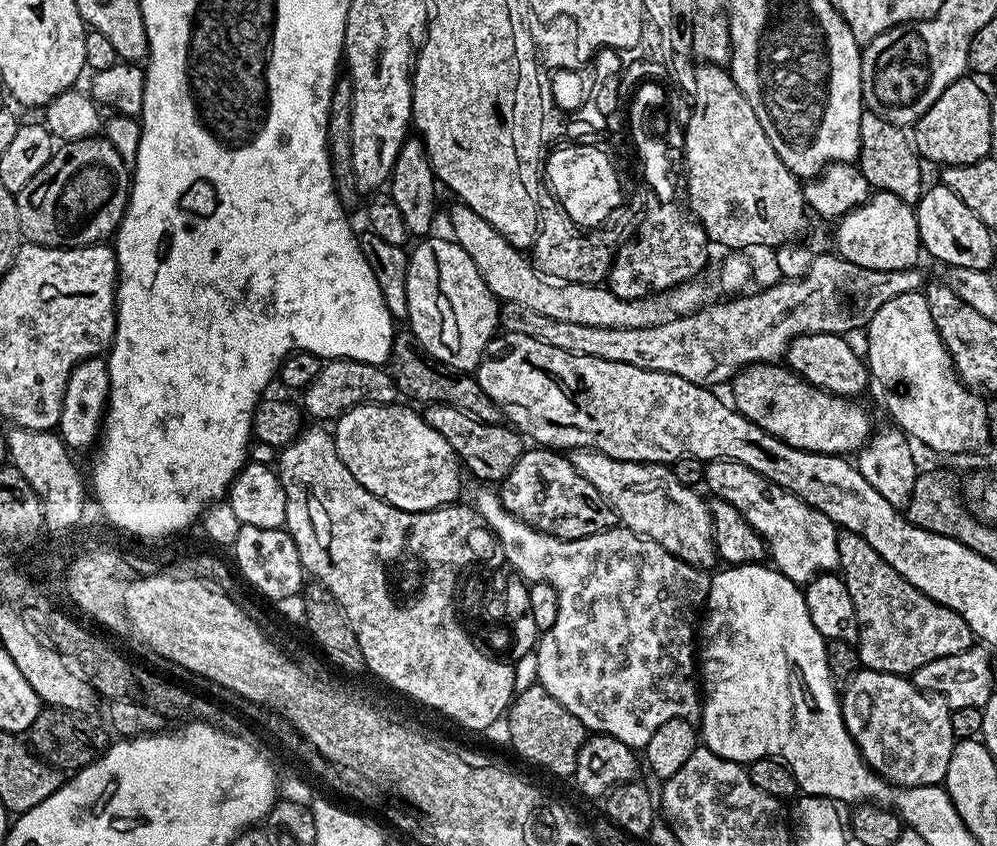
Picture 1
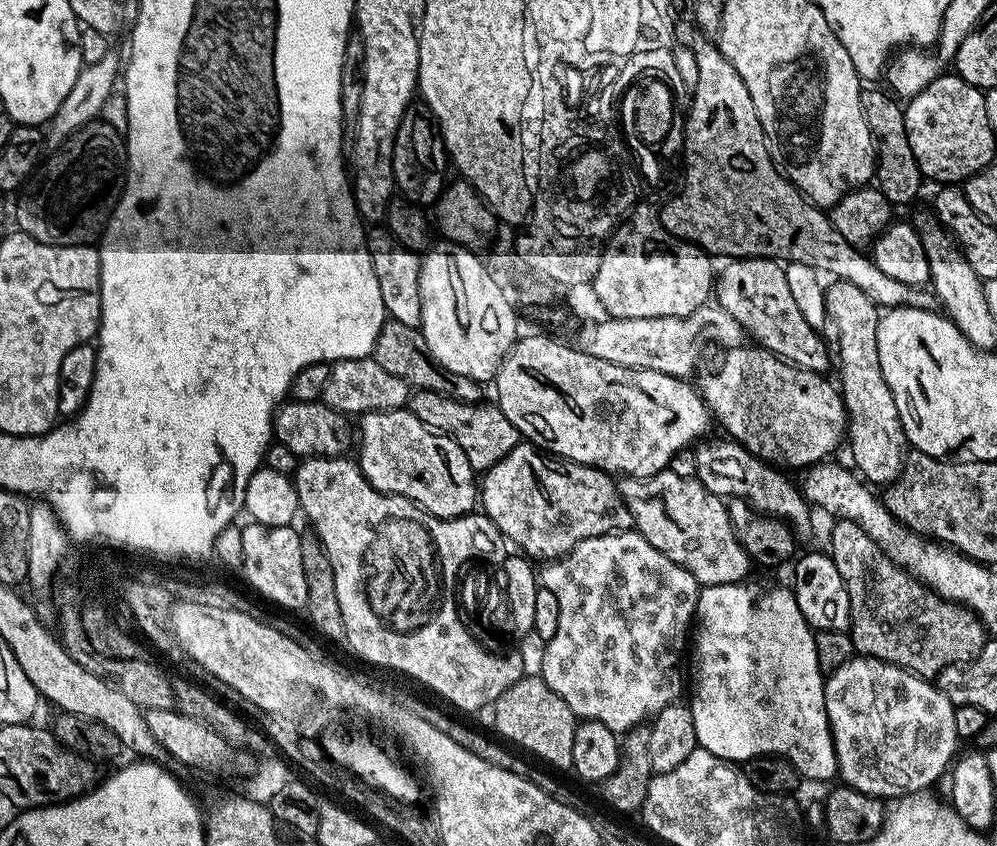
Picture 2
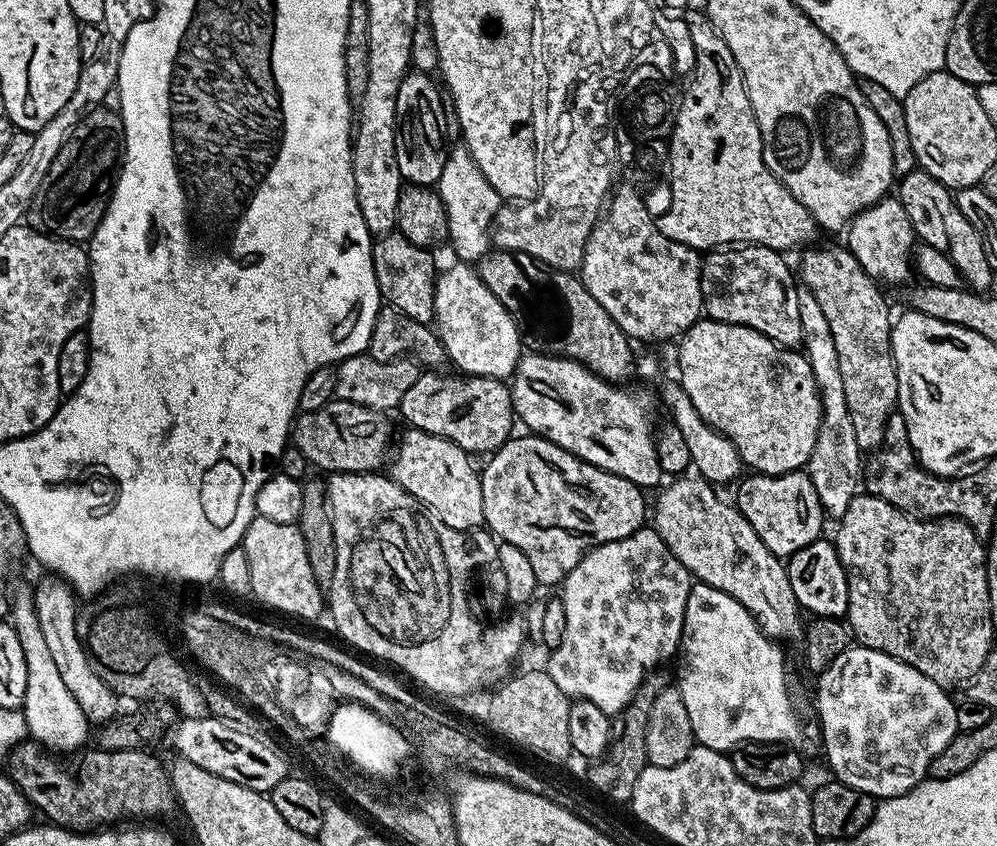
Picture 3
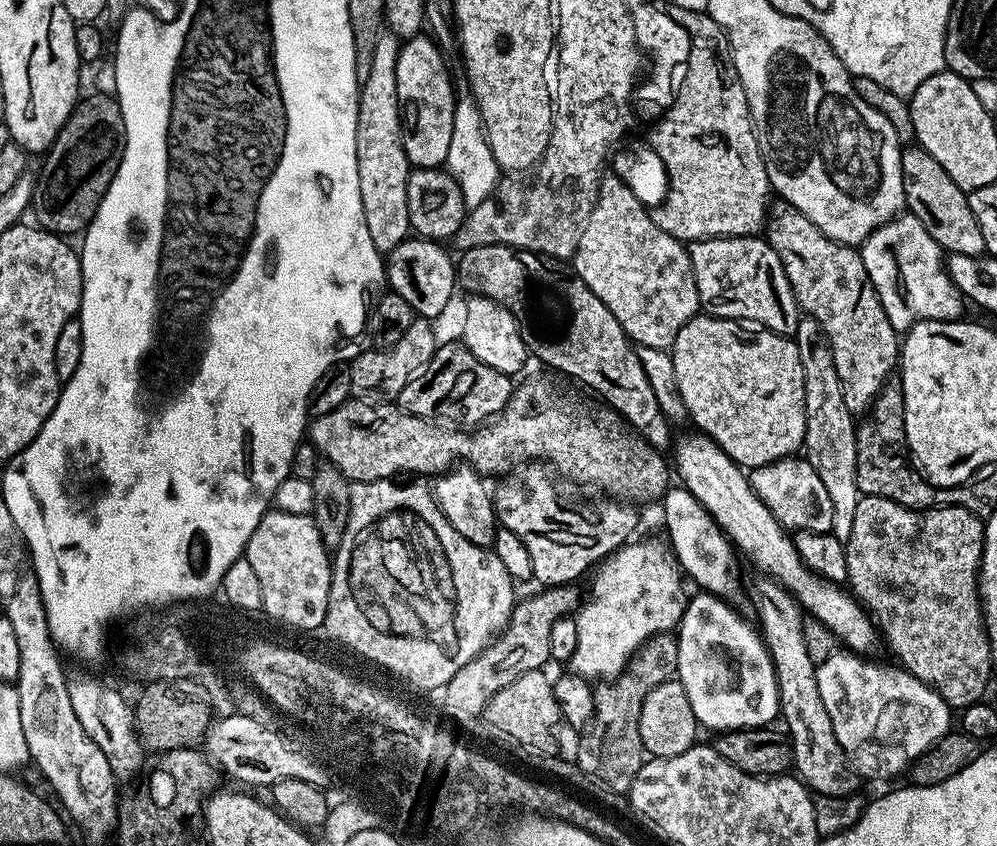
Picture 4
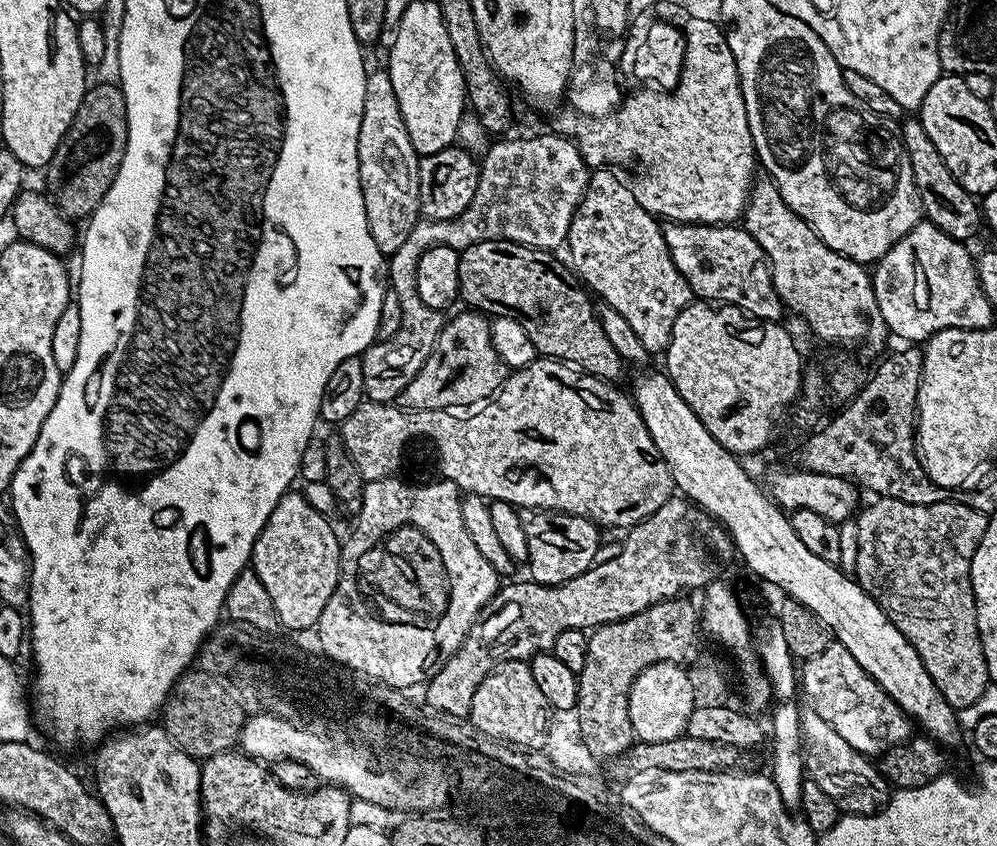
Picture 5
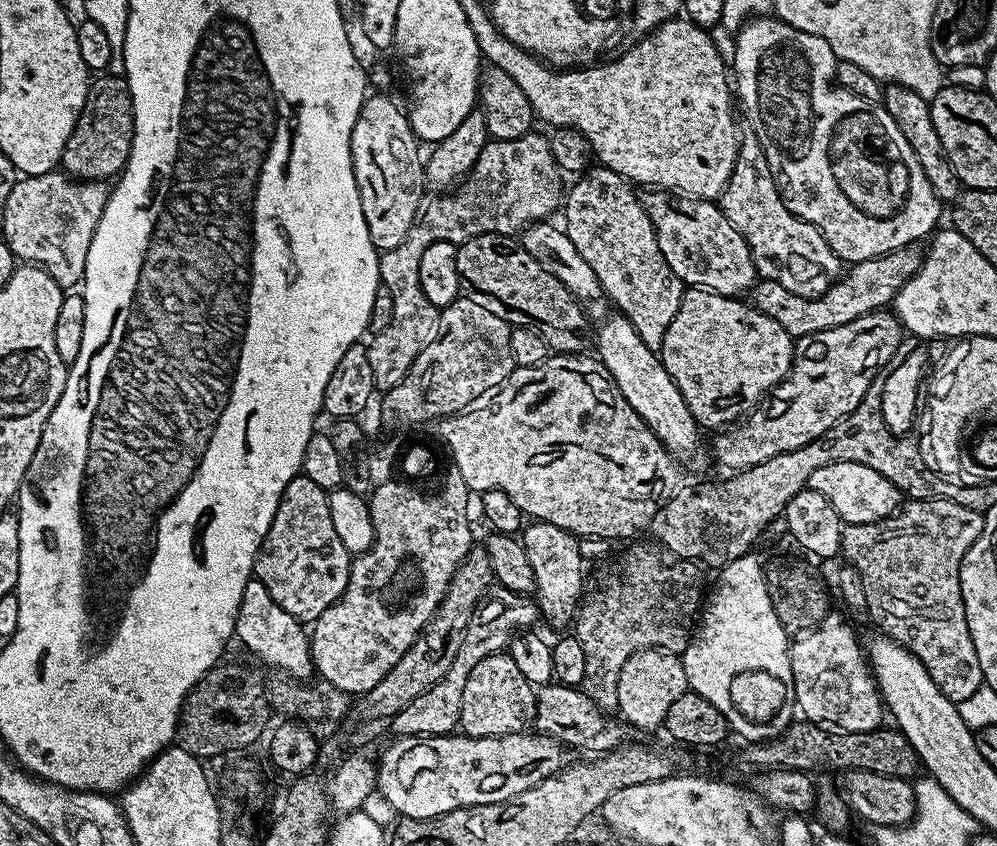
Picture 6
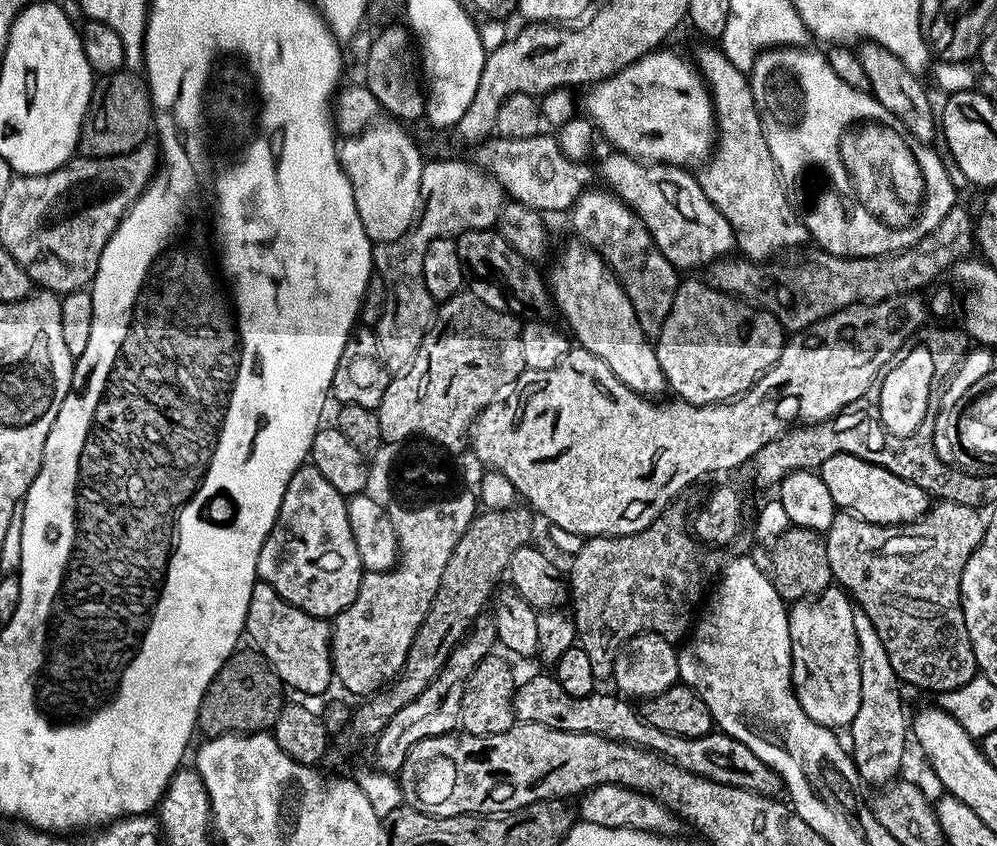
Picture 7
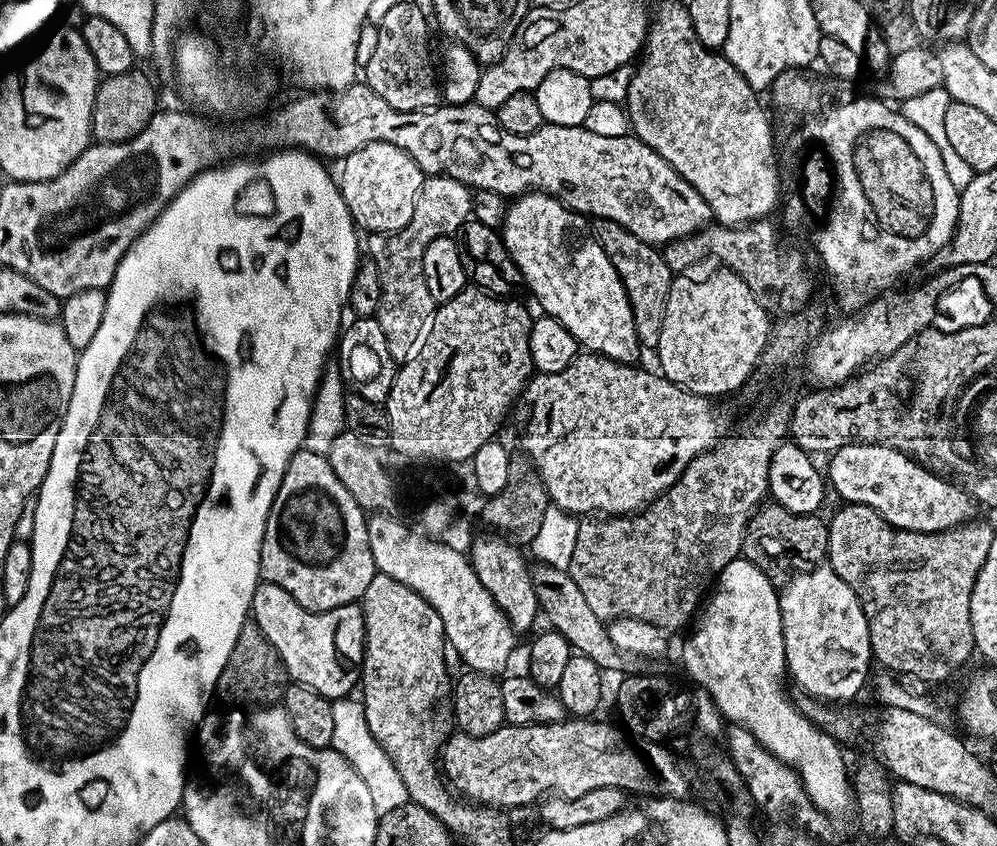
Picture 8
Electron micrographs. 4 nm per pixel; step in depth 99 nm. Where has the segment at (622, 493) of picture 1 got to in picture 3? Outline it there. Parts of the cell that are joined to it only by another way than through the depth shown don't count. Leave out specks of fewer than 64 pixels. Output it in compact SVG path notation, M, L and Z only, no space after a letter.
M688 478L673 479L669 488L661 487L656 509L653 512L651 509L650 520L662 542L666 542L674 558L678 558L678 562L682 562L682 566L686 566L686 570L699 583L714 586L714 590L722 590L722 594L730 594L730 598L738 601L756 619L756 625L765 636L777 642L799 641L802 636L802 609L794 598L794 590L790 590L785 561L766 550L766 542L754 534L754 526L750 526L750 522L746 522L746 518L742 518L742 514L729 501L727 504L713 485L699 478L684 479Z

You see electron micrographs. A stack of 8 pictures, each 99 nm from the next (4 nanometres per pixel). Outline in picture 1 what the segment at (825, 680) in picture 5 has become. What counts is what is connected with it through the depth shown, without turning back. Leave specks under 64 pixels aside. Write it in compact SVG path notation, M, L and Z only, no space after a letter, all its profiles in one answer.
M861 667L843 685L840 709L860 757L888 783L897 788L943 785L954 737L950 726L952 709L941 696L915 688L907 676Z

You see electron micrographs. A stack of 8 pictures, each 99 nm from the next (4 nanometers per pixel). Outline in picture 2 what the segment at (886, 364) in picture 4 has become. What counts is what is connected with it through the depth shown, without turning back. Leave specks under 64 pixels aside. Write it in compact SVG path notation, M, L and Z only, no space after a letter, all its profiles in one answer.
M837 279L832 282L832 285L828 284L824 296L827 319L830 321L831 327L836 327L836 344L840 347L838 387L844 398L844 408L848 412L846 444L852 447L853 462L851 461L851 463L854 465L855 471L869 485L887 486L896 481L902 470L906 455L906 441L900 415L894 406L894 394L890 390L890 386L886 386L886 378L882 378L882 365L878 363L878 322L881 313L875 302L865 292L858 290L858 286L854 286L849 280Z

